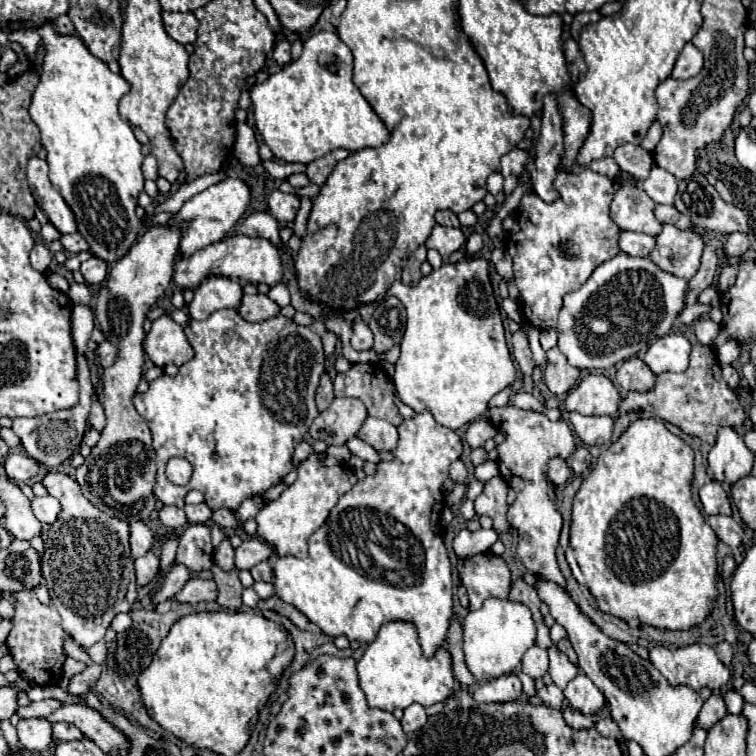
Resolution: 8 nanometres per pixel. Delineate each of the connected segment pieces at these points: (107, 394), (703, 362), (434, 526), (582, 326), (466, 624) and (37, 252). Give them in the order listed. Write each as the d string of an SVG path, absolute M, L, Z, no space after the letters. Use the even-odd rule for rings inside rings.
M153 225L145 231L145 235L131 247L131 251L119 259L117 263L111 265L105 287L99 291L99 299L97 299L97 307L95 307L95 315L97 315L97 323L103 331L103 335L107 337L107 341L115 343L119 349L117 361L103 369L101 373L101 405L105 407L105 417L107 417L107 425L101 431L101 439L99 443L91 449L91 455L85 459L85 463L77 469L77 481L79 487L83 491L83 495L95 505L99 507L103 513L107 515L115 515L117 519L123 519L125 523L129 523L131 519L139 519L139 521L147 521L149 515L155 511L157 499L153 495L153 487L155 487L155 449L151 443L151 433L147 423L141 419L141 415L135 411L133 407L133 395L137 391L139 379L143 375L143 339L145 339L145 331L143 331L143 321L145 315L149 311L149 307L159 299L159 295L163 295L163 291L167 289L171 277L173 277L173 263L177 259L179 253L179 239L181 239L181 231L177 227L169 227L169 225Z
M695 345L693 347L687 371L661 373L651 391L627 393L627 397L621 401L619 409L621 411L631 411L631 409L647 411L653 417L669 421L669 423L677 425L683 433L695 435L709 445L715 443L719 427L741 427L747 419L745 409L743 409L737 393L733 393L721 377L721 367L715 359L715 351L707 345Z
M429 411L417 413L411 419L405 419L399 427L399 443L395 445L393 459L391 461L379 461L377 463L377 471L375 475L367 475L363 481L357 481L351 491L347 491L345 495L339 497L337 505L331 509L327 521L311 535L309 539L309 555L305 559L297 559L297 557L275 557L273 563L273 575L275 575L275 595L279 599L283 599L285 603L295 605L311 623L319 625L323 629L323 633L337 637L337 635L347 635L349 641L359 641L359 643L371 643L379 631L379 627L383 623L389 621L411 621L417 625L419 629L419 641L423 647L423 653L427 657L431 657L443 643L447 637L447 629L449 629L449 619L453 615L453 579L451 579L451 563L443 545L443 539L439 535L439 513L443 509L443 491L441 485L447 479L447 469L451 461L457 461L461 457L461 439L453 429L447 429L443 425L439 425L433 415Z
M617 253L593 271L579 291L569 293L563 299L557 325L557 347L577 369L613 367L637 355L641 349L647 349L647 339L653 343L671 331L675 317L683 309L685 291L687 279L661 271L647 257Z
M487 599L481 609L471 611L463 621L465 665L477 681L489 681L513 673L521 665L523 653L535 643L535 623L523 603L509 599Z
M37 241L37 243L33 245L33 249L31 249L31 265L33 265L37 271L45 273L45 269L47 269L51 263L53 263L53 261L51 261L49 249L45 247L45 243Z

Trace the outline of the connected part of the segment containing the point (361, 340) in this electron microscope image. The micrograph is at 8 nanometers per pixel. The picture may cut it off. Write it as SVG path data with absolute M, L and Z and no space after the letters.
M355 319L353 321L353 335L351 335L351 347L357 351L365 351L373 347L373 333L367 327L365 321Z

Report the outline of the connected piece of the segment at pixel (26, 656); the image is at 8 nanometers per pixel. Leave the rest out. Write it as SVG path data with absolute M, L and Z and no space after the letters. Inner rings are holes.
M21 591L15 599L15 621L13 629L7 637L7 647L11 657L19 665L19 671L25 679L37 685L51 685L57 683L61 677L61 667L65 661L63 641L67 633L61 627L61 617L51 605L43 605L33 591Z

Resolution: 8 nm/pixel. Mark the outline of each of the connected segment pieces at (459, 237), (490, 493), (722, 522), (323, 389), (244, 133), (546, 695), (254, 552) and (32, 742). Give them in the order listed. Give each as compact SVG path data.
M435 225L429 239L425 241L427 249L437 249L441 257L447 257L455 251L459 251L465 243L465 233L459 227L443 227Z
M493 477L485 481L483 493L475 499L477 515L489 515L493 519L493 527L497 533L507 533L507 483L501 477Z
M711 515L707 517L707 523L713 527L717 537L729 545L729 547L739 547L743 539L743 527L731 517L731 515Z
M325 373L325 375L321 377L319 387L317 387L317 397L315 397L317 409L319 409L319 411L325 411L325 409L331 405L333 399L335 399L335 395L333 395L333 383L331 383L329 375Z
M239 123L237 125L237 141L235 141L235 149L233 153L239 157L239 161L243 165L255 167L261 159L259 159L259 145L255 139L255 129L247 123Z
M549 685L549 687L543 687L539 689L537 697L551 709L561 709L563 707L563 691L557 687L557 685Z
M249 537L241 543L241 547L235 549L235 567L251 569L261 561L269 561L271 555L275 555L275 549L267 541L259 537Z
M45 717L21 719L17 723L17 733L19 733L21 745L29 751L45 751L53 741L51 723Z

